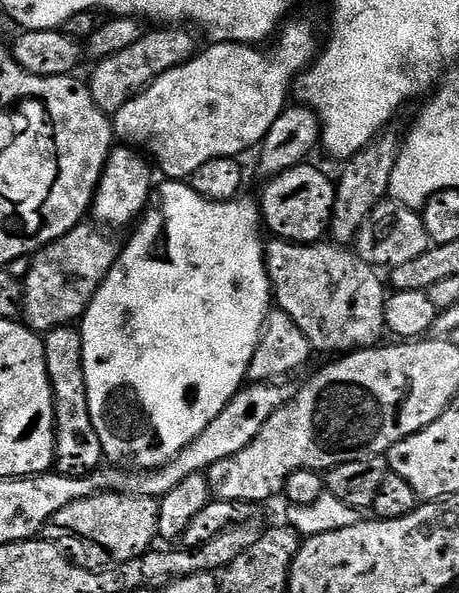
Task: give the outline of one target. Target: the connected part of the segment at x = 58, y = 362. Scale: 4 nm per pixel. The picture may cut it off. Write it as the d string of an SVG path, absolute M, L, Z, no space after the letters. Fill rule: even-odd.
M64 325L44 334L45 358L47 359L47 375L51 379L53 388L53 406L55 407L55 427L57 428L57 456L55 469L64 477L86 477L89 473L96 473L103 465L103 454L99 435L95 435L95 423L91 423L91 411L87 403L87 387L85 386L85 372L83 371L83 347L81 334L76 328Z

